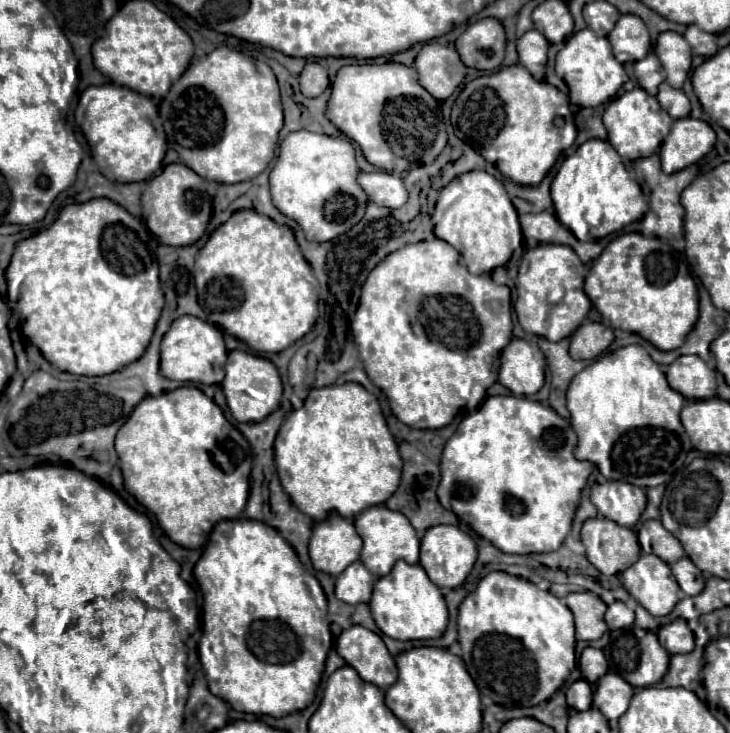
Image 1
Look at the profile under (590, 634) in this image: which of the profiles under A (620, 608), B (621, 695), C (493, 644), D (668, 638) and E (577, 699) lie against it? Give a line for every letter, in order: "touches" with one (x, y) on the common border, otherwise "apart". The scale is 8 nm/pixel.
A: touches (605, 620)
B: apart
C: touches (574, 619)
D: apart
E: apart

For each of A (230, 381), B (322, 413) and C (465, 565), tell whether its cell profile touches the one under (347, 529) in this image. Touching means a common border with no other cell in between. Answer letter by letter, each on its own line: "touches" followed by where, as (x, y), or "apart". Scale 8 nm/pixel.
A: apart
B: touches (334, 512)
C: apart

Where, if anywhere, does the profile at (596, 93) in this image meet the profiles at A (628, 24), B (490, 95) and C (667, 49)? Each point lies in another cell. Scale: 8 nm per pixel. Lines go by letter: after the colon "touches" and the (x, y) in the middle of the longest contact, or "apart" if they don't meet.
A: touches (612, 52)
B: touches (569, 100)
C: apart

